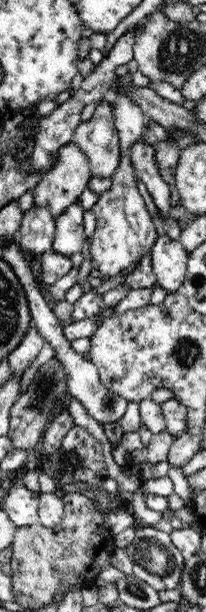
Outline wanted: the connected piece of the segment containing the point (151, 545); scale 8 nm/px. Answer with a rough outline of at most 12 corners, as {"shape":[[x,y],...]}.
{"shape":[[140,524],[126,548],[132,572],[157,591],[178,588],[186,555]]}

